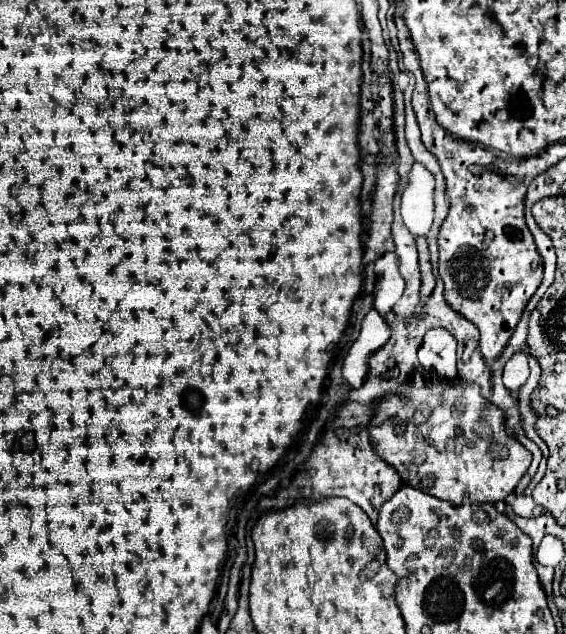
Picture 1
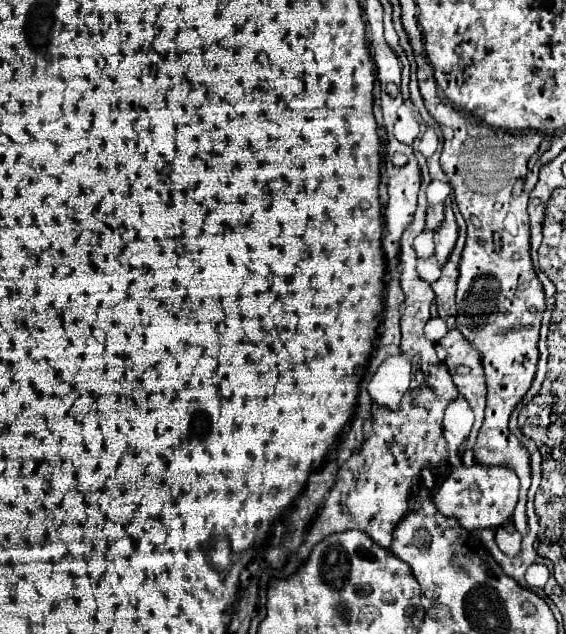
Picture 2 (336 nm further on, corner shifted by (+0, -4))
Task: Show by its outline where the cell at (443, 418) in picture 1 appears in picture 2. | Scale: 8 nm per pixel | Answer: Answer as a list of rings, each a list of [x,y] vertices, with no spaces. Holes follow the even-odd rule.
[[[461,466],[449,468],[449,474],[439,480],[437,488],[433,490],[433,502],[443,516],[455,518],[461,528],[465,530],[483,530],[483,528],[501,528],[515,510],[519,496],[519,478],[509,468],[499,466]]]

